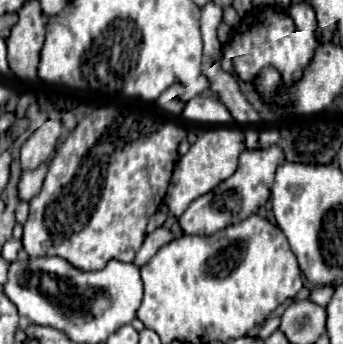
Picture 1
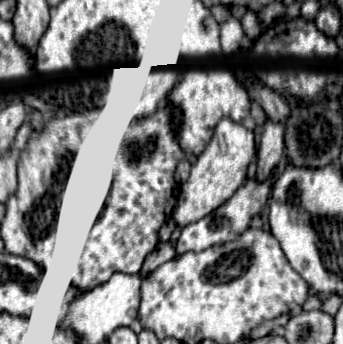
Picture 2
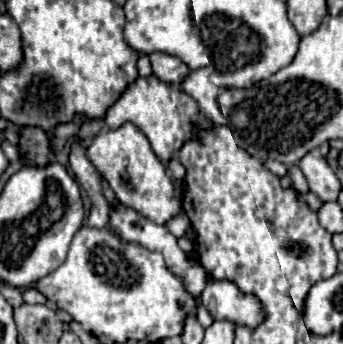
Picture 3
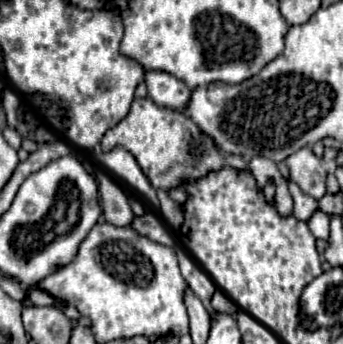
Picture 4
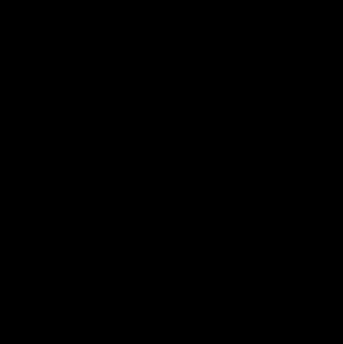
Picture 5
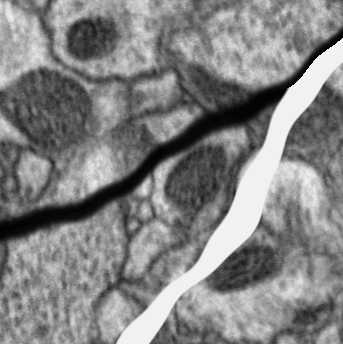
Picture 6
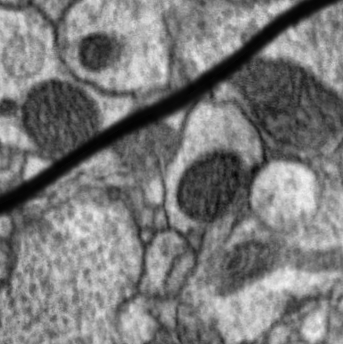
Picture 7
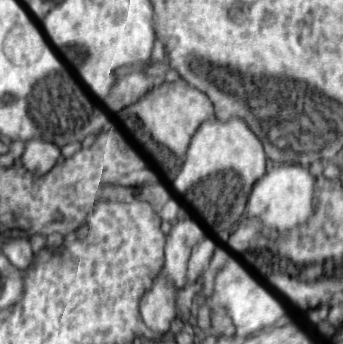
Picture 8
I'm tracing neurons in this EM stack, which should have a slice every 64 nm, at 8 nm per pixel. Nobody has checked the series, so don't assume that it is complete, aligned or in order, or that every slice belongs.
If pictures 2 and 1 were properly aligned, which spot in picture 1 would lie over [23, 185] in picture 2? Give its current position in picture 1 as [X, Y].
[49, 190]

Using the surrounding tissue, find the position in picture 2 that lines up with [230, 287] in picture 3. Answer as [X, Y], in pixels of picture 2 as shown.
[118, 288]

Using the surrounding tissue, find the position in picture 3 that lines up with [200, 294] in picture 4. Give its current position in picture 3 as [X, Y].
[186, 293]

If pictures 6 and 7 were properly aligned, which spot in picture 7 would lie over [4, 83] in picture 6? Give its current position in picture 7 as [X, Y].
[14, 91]

